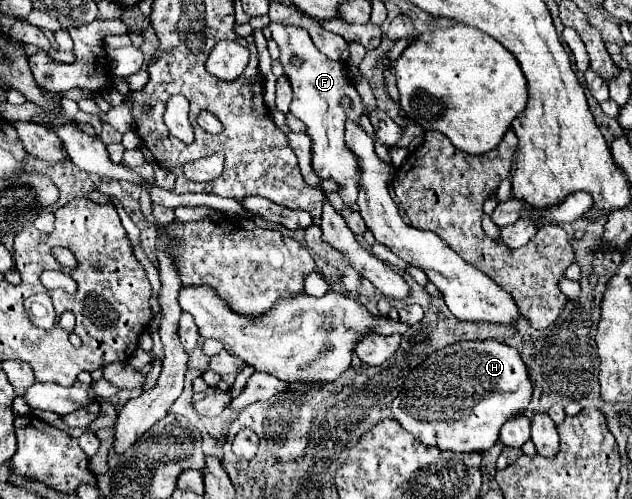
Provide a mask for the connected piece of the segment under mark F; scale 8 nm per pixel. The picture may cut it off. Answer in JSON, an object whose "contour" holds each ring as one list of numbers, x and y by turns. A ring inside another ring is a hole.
{"contour":[[271,22,269,30,273,34,273,40,281,48,281,64,285,70,285,76,291,82,293,88,293,102,291,102,291,114,297,116,307,124,307,134,313,140,313,168,319,174,319,178,331,178,343,186,341,198,345,204,349,204,351,210,357,210,355,198,357,198,357,182,359,182,359,170,357,170,357,160,353,152,345,146,345,122,353,120,359,122,363,114,363,100,355,86,349,80,349,66,345,62,335,62,329,60,325,54,317,50,317,46,311,42,311,36,307,30,297,28,297,26,287,26,281,22],[291,56,299,56,303,60,301,68,291,66],[341,96,349,96,353,100,353,108,345,112,339,106]]}

